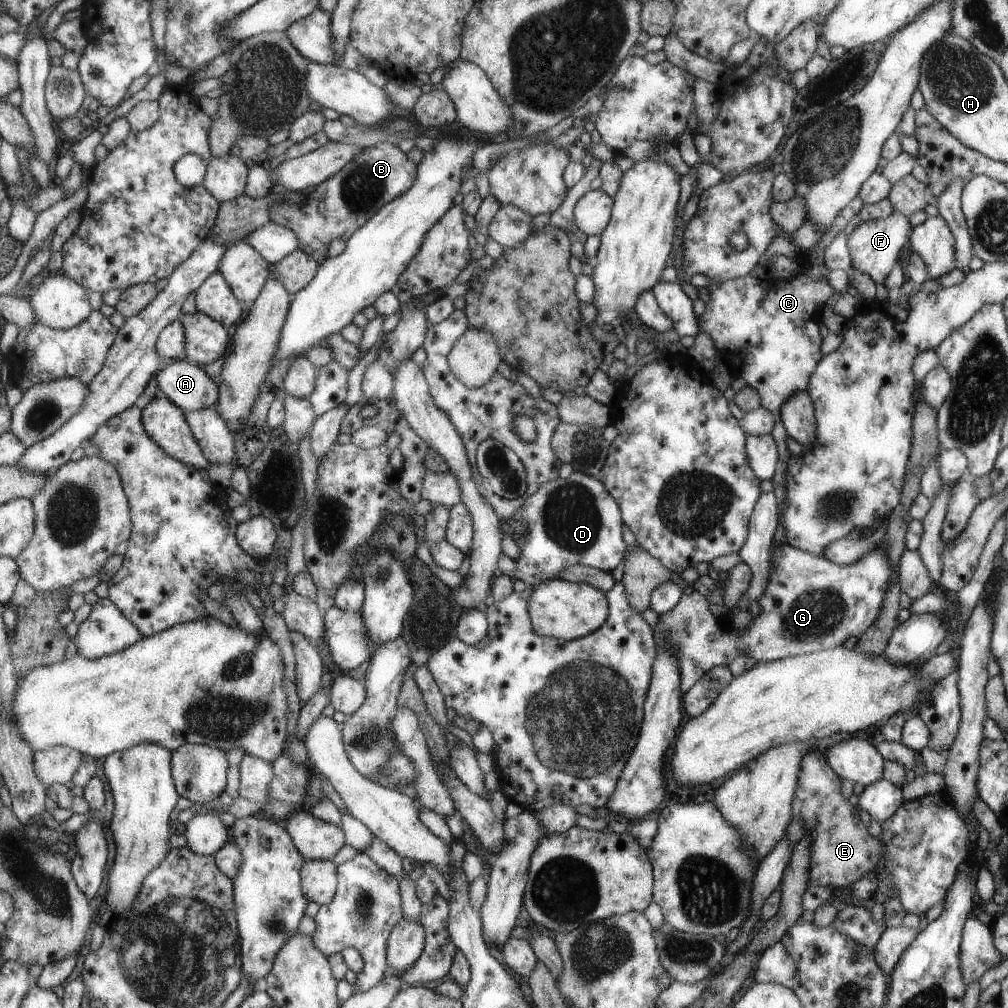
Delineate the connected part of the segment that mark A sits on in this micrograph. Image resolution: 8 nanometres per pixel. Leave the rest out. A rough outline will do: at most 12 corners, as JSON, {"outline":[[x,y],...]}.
{"outline":[[186,357],[156,376],[183,410],[219,401],[219,386]]}

